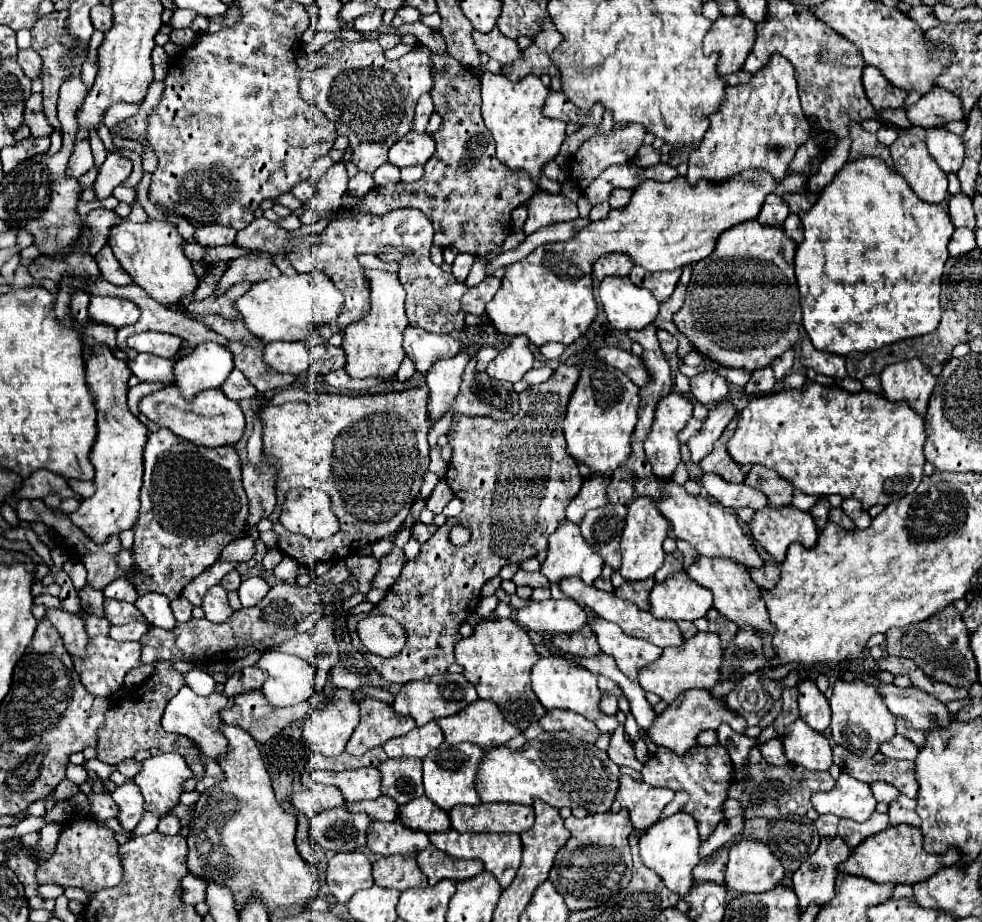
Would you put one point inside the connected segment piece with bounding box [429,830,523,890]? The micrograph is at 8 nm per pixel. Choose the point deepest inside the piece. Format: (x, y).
(501, 853)

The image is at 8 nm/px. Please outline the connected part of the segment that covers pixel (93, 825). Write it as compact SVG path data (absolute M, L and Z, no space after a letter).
M75 820L61 830L57 850L47 860L37 868L37 880L41 884L61 884L61 886L75 886L81 888L89 894L103 890L103 888L113 888L121 882L123 870L121 870L121 860L117 854L119 844L115 842L115 832L109 828L99 826L95 820Z

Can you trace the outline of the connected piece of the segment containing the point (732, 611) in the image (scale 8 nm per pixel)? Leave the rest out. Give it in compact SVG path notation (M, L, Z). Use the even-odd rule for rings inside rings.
M699 556L685 572L695 582L699 582L701 586L707 586L713 592L713 606L723 616L729 616L729 620L733 620L737 626L745 626L747 624L747 626L753 626L753 628L757 628L761 632L767 632L767 636L765 636L765 652L769 654L769 648L771 648L769 632L773 632L773 626L769 624L765 602L759 598L759 588L751 580L747 568L741 568L739 564L735 564L735 560L721 560L721 558Z

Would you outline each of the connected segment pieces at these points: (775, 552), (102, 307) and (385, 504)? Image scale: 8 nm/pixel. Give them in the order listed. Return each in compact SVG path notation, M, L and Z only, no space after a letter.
M795 506L781 508L763 508L757 510L751 524L751 536L765 552L781 564L791 542L799 542L805 548L813 548L817 542L817 526L809 512L803 512Z
M91 296L89 316L97 324L113 324L115 328L123 328L137 322L139 308L129 300Z
M427 384L419 388L411 388L405 392L389 392L389 394L367 394L367 396L343 396L343 394L324 394L313 392L315 402L285 402L281 406L267 404L259 412L259 420L263 424L263 452L269 458L275 458L277 480L275 494L277 500L283 502L285 492L289 488L321 488L329 494L333 504L333 514L341 520L341 532L327 540L309 540L305 536L293 536L281 528L279 520L273 522L273 532L277 534L277 548L297 560L303 566L313 566L317 562L335 562L337 558L347 558L357 550L391 536L397 532L409 514L419 488L423 484L423 474L429 466L429 444L427 432L431 428L431 420L427 414L429 388Z

